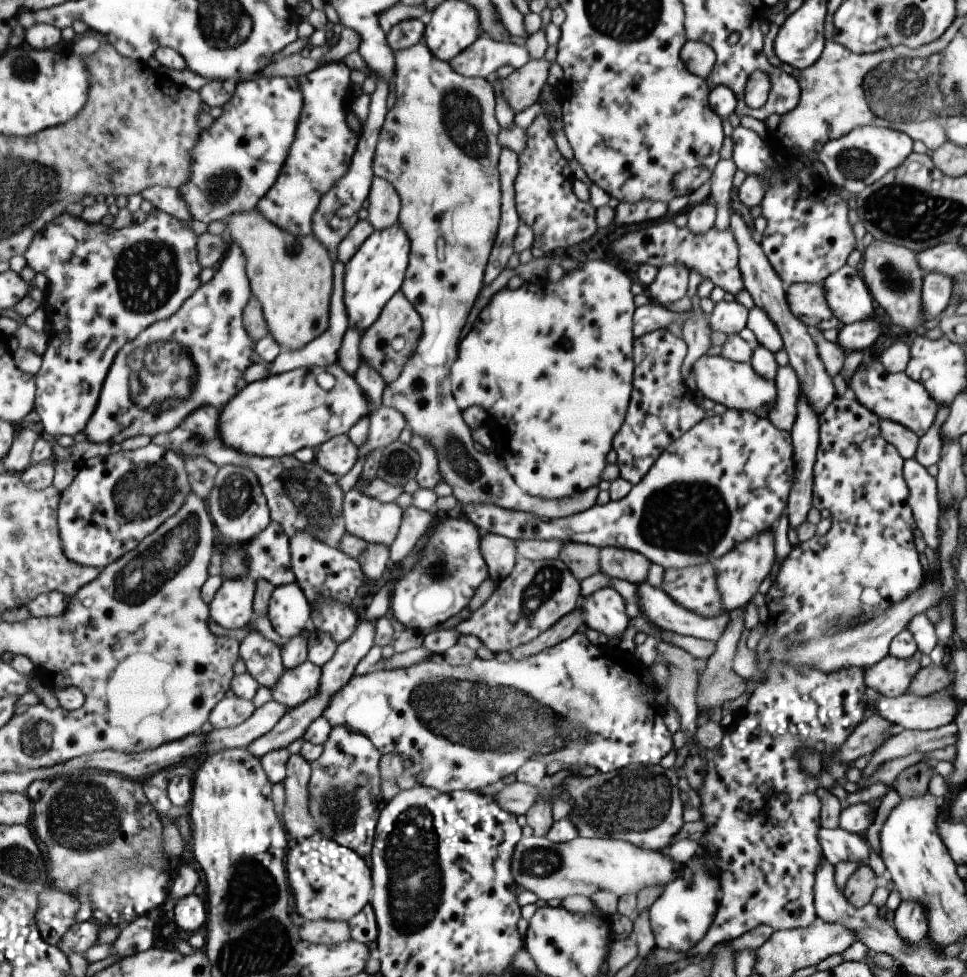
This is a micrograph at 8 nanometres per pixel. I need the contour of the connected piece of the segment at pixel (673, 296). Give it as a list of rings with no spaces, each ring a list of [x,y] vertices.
[[[681,264],[663,266],[656,274],[656,279],[644,289],[649,300],[659,306],[669,307],[673,302],[685,297],[688,270]]]

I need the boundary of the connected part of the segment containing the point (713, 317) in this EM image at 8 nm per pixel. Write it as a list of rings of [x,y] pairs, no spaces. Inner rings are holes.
[[[739,302],[715,303],[715,307],[708,316],[711,331],[721,332],[725,335],[737,335],[746,327],[747,312]]]

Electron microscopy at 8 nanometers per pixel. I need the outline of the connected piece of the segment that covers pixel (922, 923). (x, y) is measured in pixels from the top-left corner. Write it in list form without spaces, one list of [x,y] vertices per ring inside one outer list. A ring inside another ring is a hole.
[[[901,900],[892,914],[892,927],[905,944],[918,945],[927,940],[927,914],[919,902]]]

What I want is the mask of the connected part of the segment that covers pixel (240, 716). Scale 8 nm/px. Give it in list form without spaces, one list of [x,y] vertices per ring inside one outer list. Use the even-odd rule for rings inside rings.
[[[236,695],[230,698],[225,697],[213,710],[209,722],[215,729],[237,727],[248,720],[255,710],[255,704],[251,700]]]

